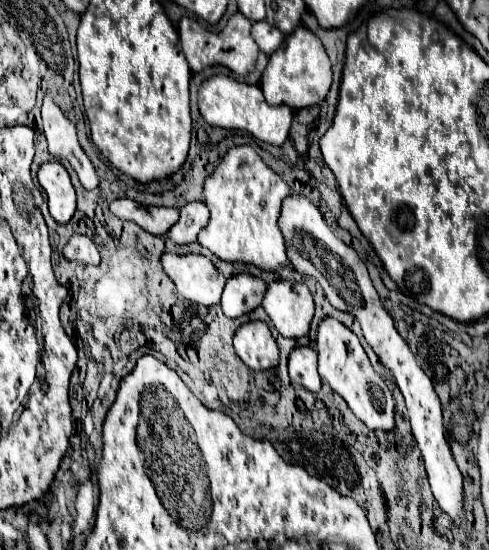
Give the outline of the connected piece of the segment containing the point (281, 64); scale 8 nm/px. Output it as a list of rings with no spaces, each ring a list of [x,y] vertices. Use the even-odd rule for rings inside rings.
[[[297,26],[293,34],[285,36],[281,48],[269,56],[269,64],[259,86],[271,106],[285,104],[293,110],[301,110],[319,104],[331,86],[331,62],[317,36],[303,26]]]

